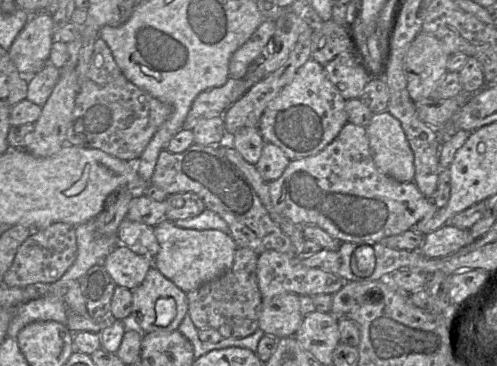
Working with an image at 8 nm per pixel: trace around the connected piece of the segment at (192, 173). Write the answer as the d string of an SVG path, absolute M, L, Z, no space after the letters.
M192 144L182 153L166 149L158 156L150 183L168 195L192 192L199 196L206 209L216 212L228 225L229 234L238 247L246 247L258 255L266 250L294 253L291 239L272 220L258 194L245 175L232 164L219 145Z

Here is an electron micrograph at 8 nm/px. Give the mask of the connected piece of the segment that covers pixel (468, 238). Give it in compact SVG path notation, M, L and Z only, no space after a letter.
M450 224L424 236L420 252L427 258L450 256L474 241L469 230L461 230Z

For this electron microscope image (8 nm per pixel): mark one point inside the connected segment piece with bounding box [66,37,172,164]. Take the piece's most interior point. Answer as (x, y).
(112, 114)

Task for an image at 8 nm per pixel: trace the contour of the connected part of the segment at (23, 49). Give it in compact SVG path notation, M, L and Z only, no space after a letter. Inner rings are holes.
M33 14L8 50L21 78L29 82L49 63L53 42L52 16Z

